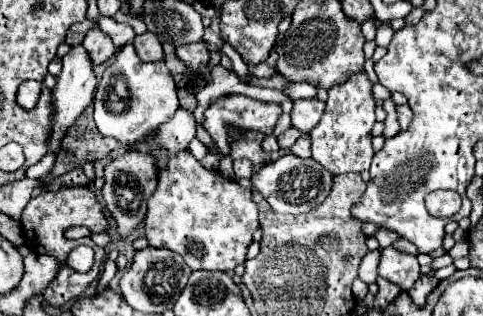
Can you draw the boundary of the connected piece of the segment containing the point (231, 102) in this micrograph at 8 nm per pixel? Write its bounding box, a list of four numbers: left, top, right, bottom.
[200,95,282,171]

